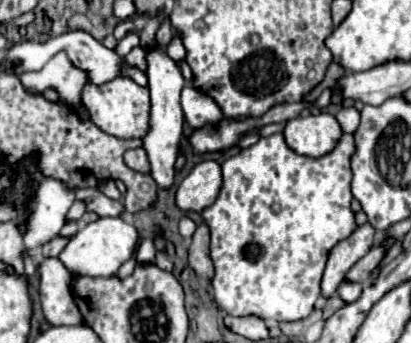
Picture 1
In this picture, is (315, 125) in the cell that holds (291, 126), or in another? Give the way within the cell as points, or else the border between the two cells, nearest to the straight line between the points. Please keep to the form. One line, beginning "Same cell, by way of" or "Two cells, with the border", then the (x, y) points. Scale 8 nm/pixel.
Same cell, by way of (303, 126)

